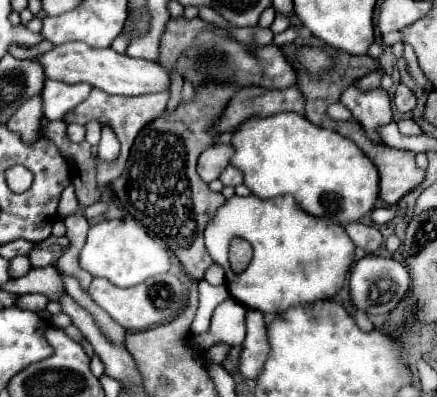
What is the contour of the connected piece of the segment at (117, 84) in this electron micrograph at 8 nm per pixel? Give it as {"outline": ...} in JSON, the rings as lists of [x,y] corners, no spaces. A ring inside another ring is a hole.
{"outline":[[[66,43],[66,45],[56,45],[52,51],[42,53],[36,57],[38,63],[46,69],[48,79],[64,81],[64,83],[90,83],[92,87],[102,89],[108,95],[126,95],[126,97],[136,97],[136,95],[148,95],[148,93],[160,93],[170,89],[170,73],[154,61],[148,59],[134,59],[128,55],[116,53],[112,47],[108,49],[94,49],[86,43]]]}

